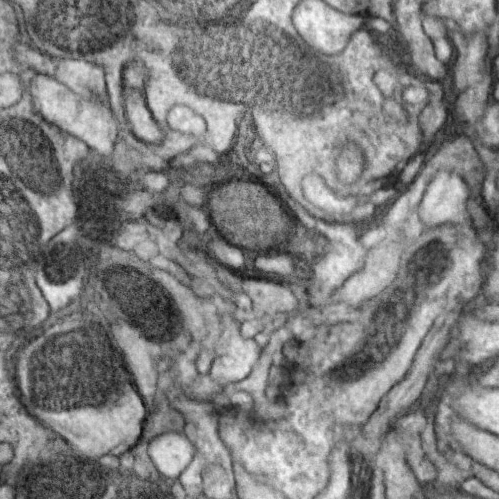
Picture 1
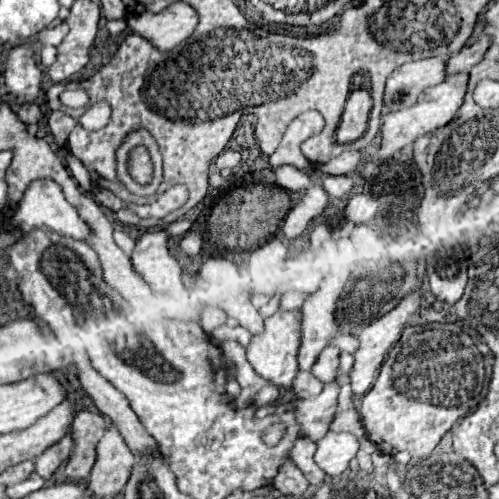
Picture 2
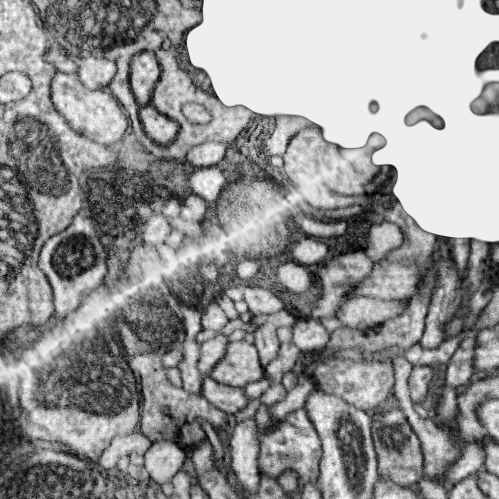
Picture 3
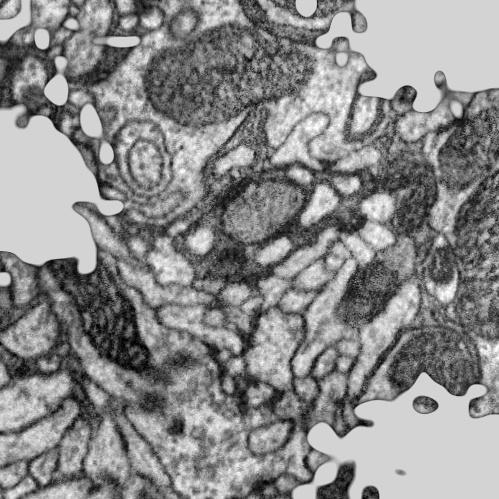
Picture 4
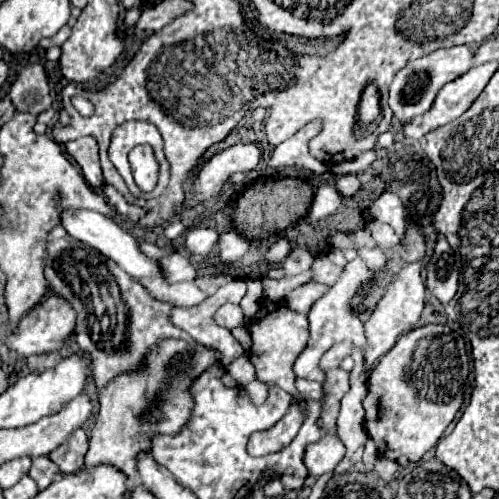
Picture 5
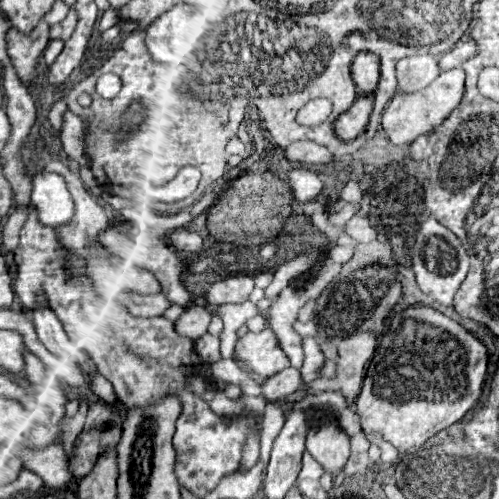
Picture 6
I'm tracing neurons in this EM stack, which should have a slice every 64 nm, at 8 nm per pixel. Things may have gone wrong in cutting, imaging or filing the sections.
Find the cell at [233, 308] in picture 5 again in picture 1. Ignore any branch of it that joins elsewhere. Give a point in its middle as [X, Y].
[300, 329]

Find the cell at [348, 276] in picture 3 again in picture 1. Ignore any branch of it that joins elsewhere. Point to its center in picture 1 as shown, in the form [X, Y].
[344, 257]

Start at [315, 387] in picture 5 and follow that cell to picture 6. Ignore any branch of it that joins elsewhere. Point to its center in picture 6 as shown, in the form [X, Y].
[278, 387]

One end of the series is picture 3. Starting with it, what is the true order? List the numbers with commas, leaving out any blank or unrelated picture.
3, 6, 1, 2, 4, 5

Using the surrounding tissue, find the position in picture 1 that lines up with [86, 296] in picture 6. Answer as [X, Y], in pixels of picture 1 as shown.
[410, 289]

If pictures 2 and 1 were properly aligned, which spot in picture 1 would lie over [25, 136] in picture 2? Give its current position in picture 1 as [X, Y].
[466, 133]

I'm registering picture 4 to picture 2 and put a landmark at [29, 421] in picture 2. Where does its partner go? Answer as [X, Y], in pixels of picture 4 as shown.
[22, 424]

